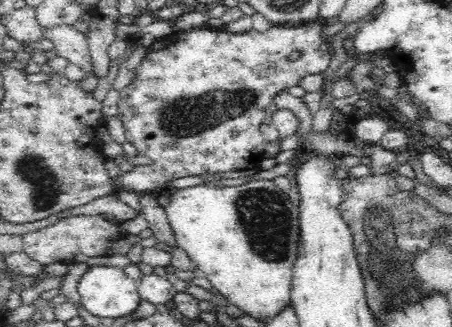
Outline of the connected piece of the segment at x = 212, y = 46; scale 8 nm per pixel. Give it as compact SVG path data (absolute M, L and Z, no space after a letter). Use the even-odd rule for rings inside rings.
M318 20L298 24L298 26L271 25L267 31L249 30L242 34L228 32L224 28L211 27L201 24L200 27L189 31L175 31L170 36L156 40L147 50L146 56L141 64L137 66L136 73L127 87L119 90L120 100L118 103L118 114L120 122L124 124L126 139L138 150L138 154L148 157L154 161L154 166L160 166L166 180L172 178L184 178L184 176L200 176L201 174L218 174L231 171L245 171L259 168L260 162L271 153L271 147L264 142L264 136L260 133L260 126L265 117L268 116L266 108L273 104L274 96L296 86L304 76L308 74L320 74L328 68L332 60L331 39L322 35L322 29L326 27L325 22ZM292 52L300 52L300 58L294 62L288 58Z

